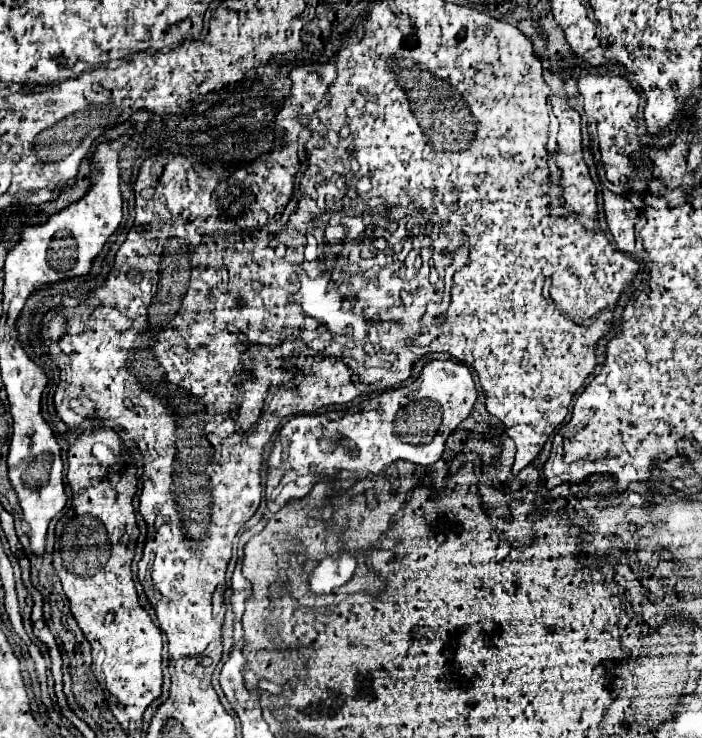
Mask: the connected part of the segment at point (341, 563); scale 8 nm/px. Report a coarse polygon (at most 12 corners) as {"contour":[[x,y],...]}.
{"contour":[[325,558],[311,572],[315,594],[331,592],[351,580],[355,558]]}

